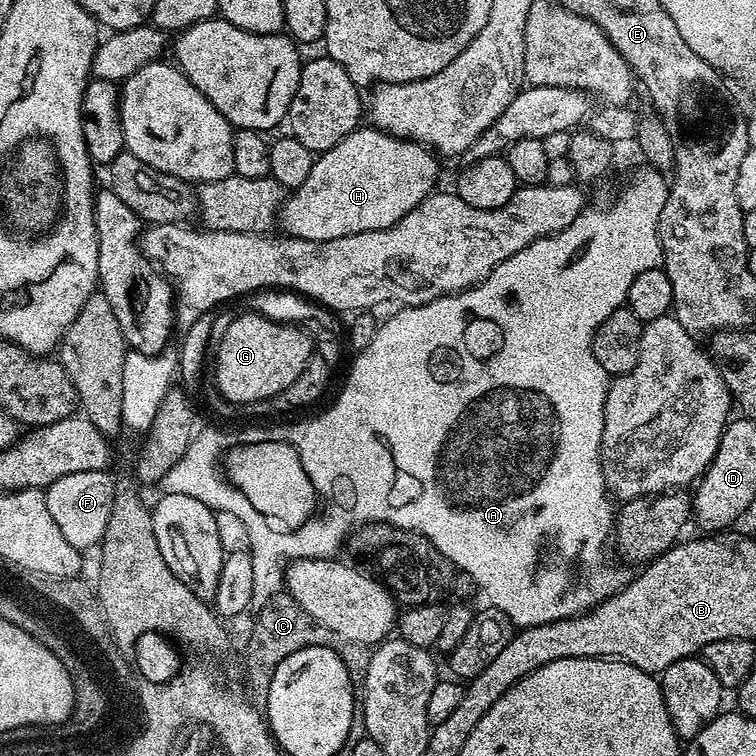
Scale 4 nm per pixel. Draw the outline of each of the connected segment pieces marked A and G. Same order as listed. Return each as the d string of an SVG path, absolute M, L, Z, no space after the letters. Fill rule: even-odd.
M644 166L641 172L633 174L620 200L614 201L609 208L585 207L580 216L574 218L570 226L566 226L566 230L530 242L530 246L506 258L506 262L494 269L482 284L452 296L443 296L429 304L413 304L396 310L385 324L383 321L377 327L373 341L355 353L356 361L348 372L344 389L337 394L328 412L315 417L312 428L298 429L292 442L249 444L235 453L237 464L236 469L230 472L231 479L238 482L250 502L258 502L258 498L274 498L276 504L276 508L268 508L268 516L274 518L273 524L252 524L252 535L246 538L254 562L253 609L259 610L266 606L266 602L270 602L270 598L281 591L285 583L285 567L293 559L294 552L280 552L280 544L294 544L294 529L297 526L328 524L328 540L320 540L320 548L333 548L339 553L352 535L354 522L384 515L389 515L399 528L420 528L436 537L440 547L447 552L446 558L452 563L453 569L470 574L483 598L485 596L488 599L485 601L491 607L505 612L517 629L550 624L555 620L569 620L601 604L628 583L629 573L624 573L616 564L608 565L608 552L604 549L610 544L614 532L614 504L609 499L610 493L600 461L604 407L610 377L606 370L602 370L602 366L598 366L598 358L594 358L592 339L598 326L602 326L602 322L606 322L606 318L610 318L610 314L614 314L614 310L627 301L630 282L634 282L642 270L661 267L664 255L658 238L658 218L662 214L662 206L666 206L668 185L665 173ZM306 470L311 470L312 476L304 476Z
M241 311L233 315L230 328L222 338L218 347L217 362L215 365L215 381L219 395L232 404L256 404L259 400L268 400L271 396L279 397L302 374L306 362L314 355L313 337L303 327L293 323L280 323L268 317L261 316L259 312Z

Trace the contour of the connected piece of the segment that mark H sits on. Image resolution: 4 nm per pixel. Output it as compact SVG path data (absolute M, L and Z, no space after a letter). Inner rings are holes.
M361 126L353 130L350 134L346 134L346 138L342 138L342 142L338 142L338 146L334 146L329 152L319 153L313 159L312 169L306 182L302 182L300 188L295 189L285 199L280 206L280 215L278 224L287 235L296 236L299 240L329 240L330 238L346 238L346 234L362 234L370 230L386 230L390 226L394 226L394 222L401 220L406 214L410 214L410 210L414 210L418 206L418 202L422 202L437 187L436 179L440 176L440 164L437 153L430 148L425 148L423 144L415 144L413 140L401 140L399 136L392 136L388 132L381 132L380 129L371 126Z

